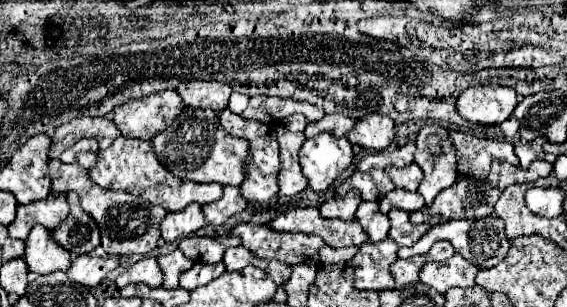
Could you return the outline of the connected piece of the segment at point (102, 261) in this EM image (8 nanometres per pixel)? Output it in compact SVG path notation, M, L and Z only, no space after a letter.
M80 254L72 260L72 266L68 270L68 276L74 282L80 282L84 286L98 286L100 280L118 266L118 258L100 258L90 254Z

